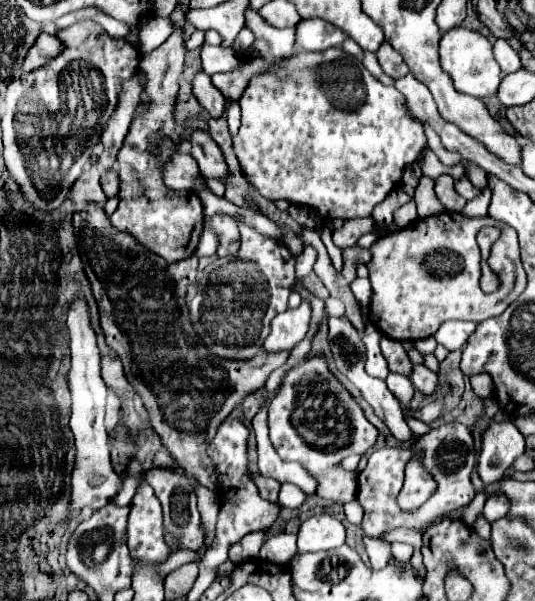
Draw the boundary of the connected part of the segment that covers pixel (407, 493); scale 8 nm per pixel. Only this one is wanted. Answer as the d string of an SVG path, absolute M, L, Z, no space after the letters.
M412 461L408 463L408 469L406 469L406 479L398 495L398 505L402 509L416 509L434 493L434 489L436 489L436 483L430 477L430 473L418 461Z

